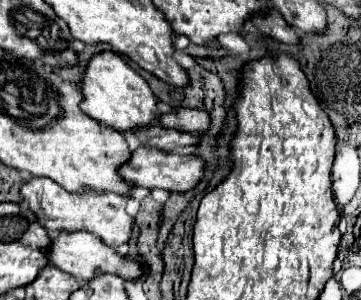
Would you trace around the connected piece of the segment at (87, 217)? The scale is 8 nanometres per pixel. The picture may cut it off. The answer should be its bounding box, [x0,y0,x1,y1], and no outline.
[20,176,132,248]

